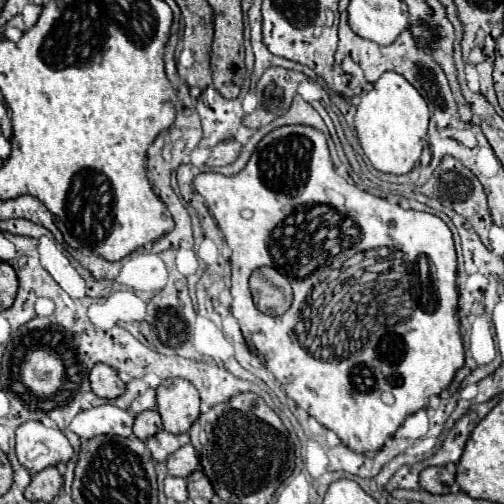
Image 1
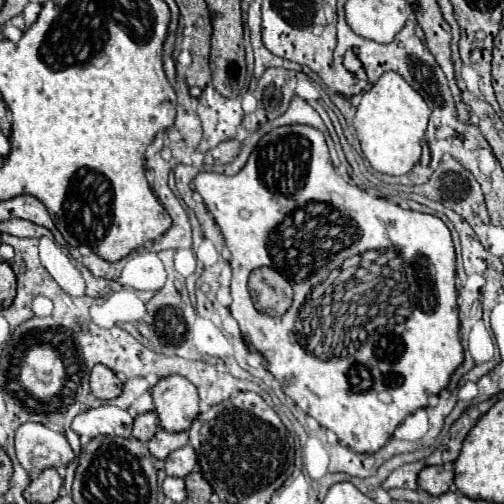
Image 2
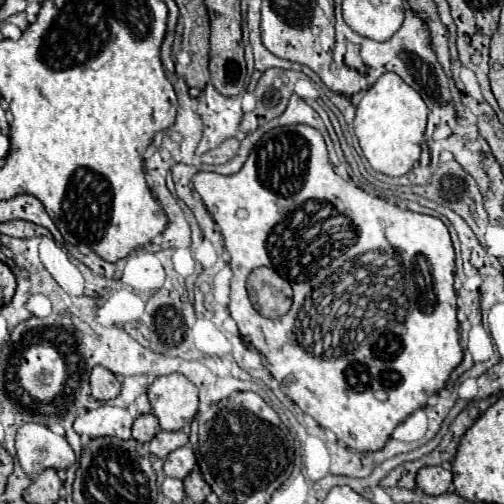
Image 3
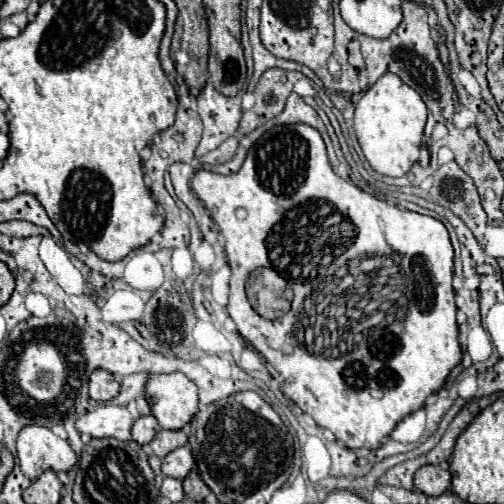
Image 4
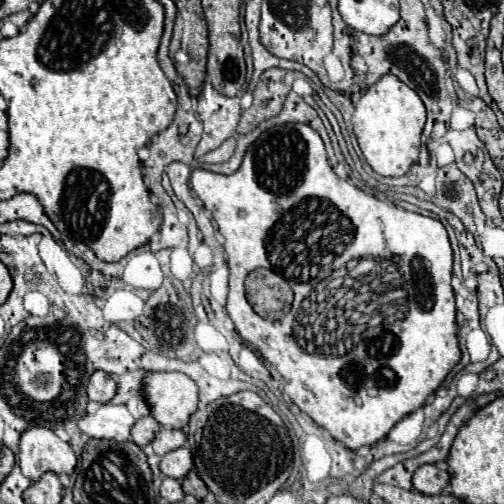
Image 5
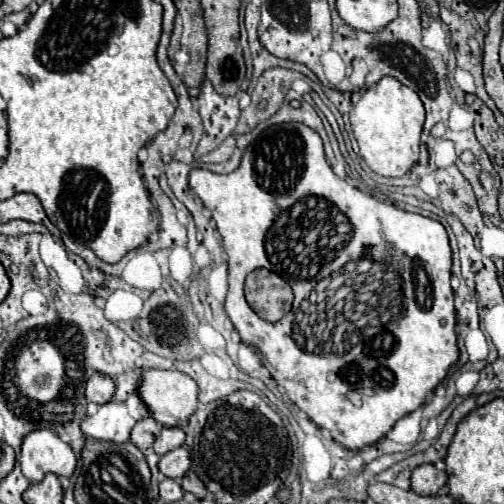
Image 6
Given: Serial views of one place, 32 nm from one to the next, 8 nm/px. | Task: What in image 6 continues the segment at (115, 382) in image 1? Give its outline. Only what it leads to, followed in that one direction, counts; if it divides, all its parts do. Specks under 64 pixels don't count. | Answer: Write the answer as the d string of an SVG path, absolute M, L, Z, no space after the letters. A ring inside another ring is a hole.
M96 372L90 376L90 380L86 384L86 398L88 398L88 402L106 404L112 400L114 390L116 390L114 380L102 372Z

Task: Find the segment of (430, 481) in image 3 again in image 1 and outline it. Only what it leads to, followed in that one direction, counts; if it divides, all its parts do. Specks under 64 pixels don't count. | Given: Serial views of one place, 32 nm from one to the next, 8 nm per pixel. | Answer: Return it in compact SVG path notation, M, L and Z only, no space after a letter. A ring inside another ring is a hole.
M430 466L420 472L420 486L430 494L448 494L456 482L456 474L444 466Z

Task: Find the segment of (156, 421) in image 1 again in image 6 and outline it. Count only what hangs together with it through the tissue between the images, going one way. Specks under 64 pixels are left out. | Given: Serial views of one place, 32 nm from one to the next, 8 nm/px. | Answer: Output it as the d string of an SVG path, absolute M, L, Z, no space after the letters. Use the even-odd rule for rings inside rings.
M144 418L144 420L138 420L136 426L132 428L132 436L130 440L140 448L140 450L146 450L154 440L156 440L156 432L160 432L158 424L154 418Z

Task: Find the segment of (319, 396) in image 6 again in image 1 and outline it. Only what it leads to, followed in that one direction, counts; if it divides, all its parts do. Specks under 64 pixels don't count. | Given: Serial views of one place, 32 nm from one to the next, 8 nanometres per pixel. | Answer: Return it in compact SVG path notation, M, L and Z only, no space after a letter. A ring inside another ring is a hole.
M282 126L272 130L268 136L262 138L256 152L252 154L246 168L234 176L224 176L216 172L204 172L194 178L196 192L206 200L208 210L214 216L216 210L216 222L232 250L230 264L232 264L232 314L240 322L242 334L246 340L252 340L252 346L258 350L258 354L264 358L266 368L274 374L274 378L284 388L286 396L292 398L302 410L306 410L312 418L316 418L322 426L336 432L342 444L356 452L368 452L368 450L380 450L388 438L394 436L394 432L404 424L404 420L422 410L428 408L428 400L432 396L438 396L442 390L450 386L454 380L454 374L464 366L464 346L460 338L460 320L458 320L458 290L456 290L456 250L452 232L446 226L444 220L440 220L434 214L428 212L416 212L416 210L404 210L398 204L388 202L386 198L378 198L368 194L366 190L360 190L356 184L350 184L342 176L336 174L332 158L328 154L326 138L320 130L308 128L308 126ZM260 266L272 266L280 274L284 274L292 282L294 290L294 302L282 316L270 316L262 314L250 294L250 274L252 270ZM390 392L394 396L394 404L384 404L382 394Z

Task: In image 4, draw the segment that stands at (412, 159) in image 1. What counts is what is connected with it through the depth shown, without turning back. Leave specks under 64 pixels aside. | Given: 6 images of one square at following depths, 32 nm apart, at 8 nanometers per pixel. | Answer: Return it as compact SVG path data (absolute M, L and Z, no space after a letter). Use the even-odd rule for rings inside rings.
M386 72L370 86L356 104L354 132L368 164L384 176L404 176L420 156L422 134L426 126L426 104L420 94L404 84L396 74Z

